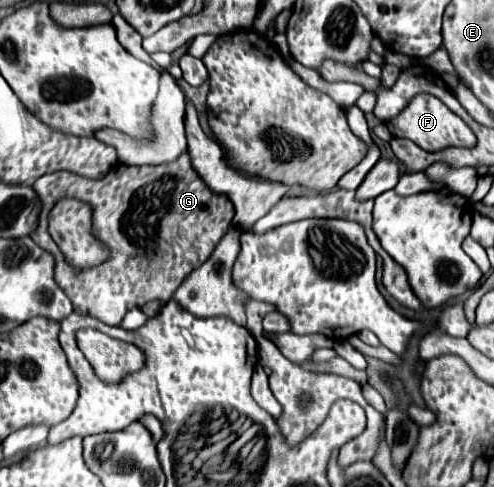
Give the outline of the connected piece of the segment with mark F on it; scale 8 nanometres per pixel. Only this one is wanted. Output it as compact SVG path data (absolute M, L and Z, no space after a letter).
M428 93L416 95L408 103L408 107L398 117L390 119L386 125L394 137L412 139L416 145L420 145L426 151L440 151L448 145L458 145L458 147L474 147L476 145L474 131L456 113L452 113L440 99L436 99Z

